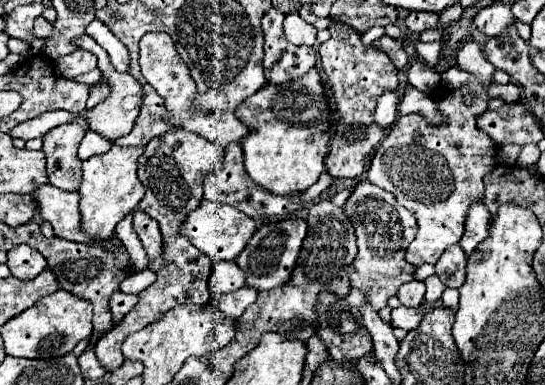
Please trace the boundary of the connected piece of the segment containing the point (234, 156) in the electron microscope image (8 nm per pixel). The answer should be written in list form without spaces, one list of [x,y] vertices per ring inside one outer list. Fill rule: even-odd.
[[[231,142],[225,148],[225,162],[223,162],[223,166],[219,170],[207,172],[203,176],[203,184],[205,184],[205,198],[207,200],[219,200],[219,202],[231,204],[231,206],[235,206],[237,210],[245,212],[251,218],[257,218],[257,216],[273,216],[273,214],[279,214],[279,216],[289,214],[289,204],[285,204],[285,200],[279,200],[279,196],[269,194],[267,190],[259,188],[249,178],[249,174],[243,168],[243,150],[241,150],[241,146],[237,142]]]

